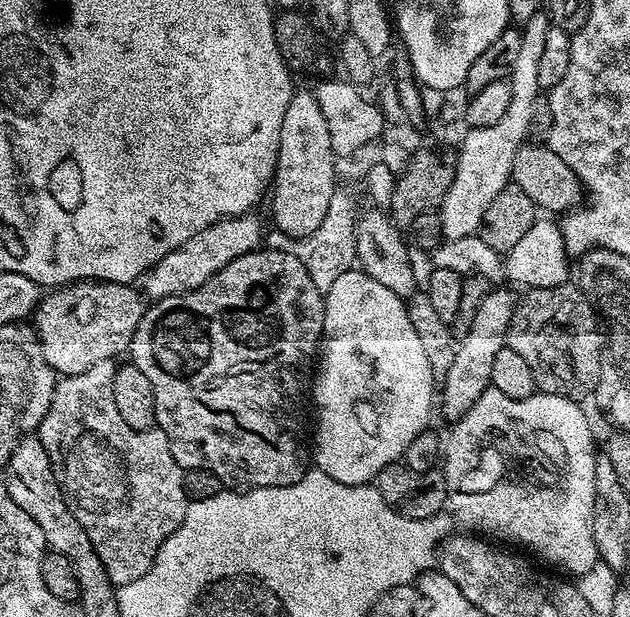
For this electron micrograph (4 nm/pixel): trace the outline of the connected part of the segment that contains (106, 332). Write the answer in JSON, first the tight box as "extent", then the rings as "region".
{"extent":[34,280,146,375],"region":[[[85,280],[61,286],[45,293],[34,311],[34,329],[40,342],[40,351],[57,375],[81,374],[94,364],[119,359],[119,354],[129,349],[134,332],[140,328],[140,321],[146,309],[146,298],[135,285],[123,282],[101,282]]]}

